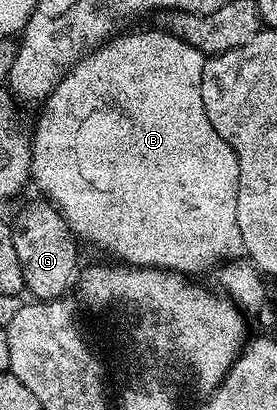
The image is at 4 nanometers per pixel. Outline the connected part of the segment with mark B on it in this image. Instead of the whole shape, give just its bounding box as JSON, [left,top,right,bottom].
[31,29,245,271]

